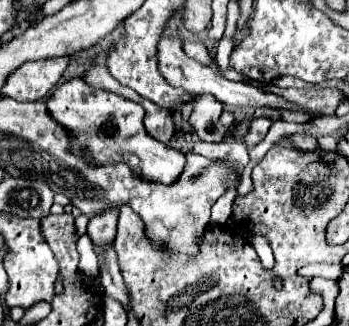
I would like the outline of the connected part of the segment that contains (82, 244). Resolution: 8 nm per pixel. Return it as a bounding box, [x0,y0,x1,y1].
[77,233,98,276]

